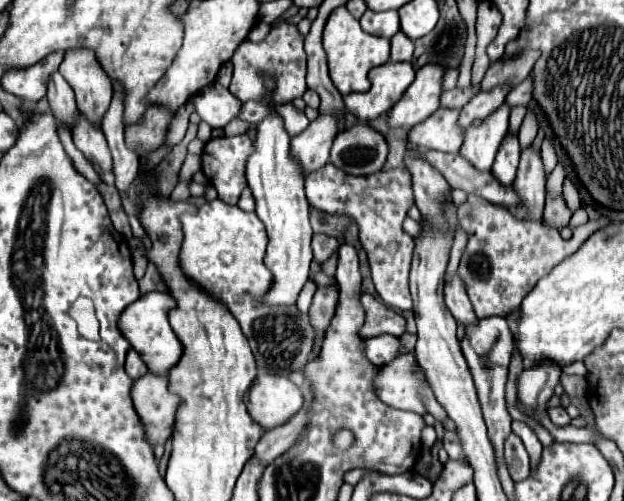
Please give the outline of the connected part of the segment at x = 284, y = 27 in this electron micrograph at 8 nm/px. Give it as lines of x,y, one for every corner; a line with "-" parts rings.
277,22
271,26
271,32
261,40
261,42
251,42
249,38
245,38
233,58
231,58
235,70
233,70
233,80
231,80
231,94
237,96
241,102
247,100
263,100
267,94
263,90
261,78
259,78
259,70
263,70
265,74
273,74
277,78
277,90
273,94
273,102
275,104
285,104
291,102
299,96
305,94
307,90
307,82
305,82
305,74
307,74
307,66
305,66
305,50
303,50
303,36
297,30
295,24
291,22

